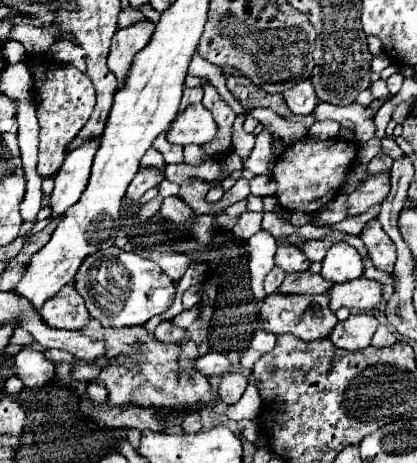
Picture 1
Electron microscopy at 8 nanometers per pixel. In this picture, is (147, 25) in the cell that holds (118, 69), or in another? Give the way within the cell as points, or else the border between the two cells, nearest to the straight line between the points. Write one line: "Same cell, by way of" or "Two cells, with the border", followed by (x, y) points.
Same cell, by way of (125, 45)

